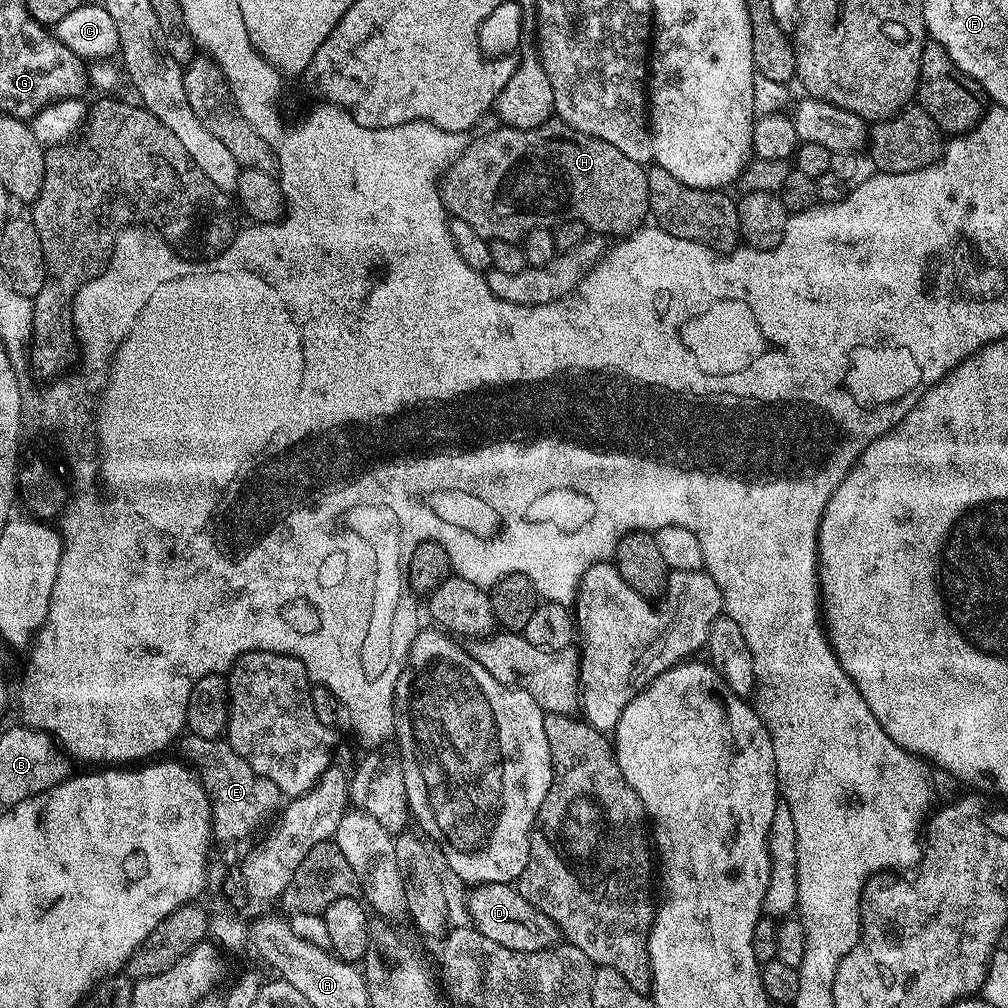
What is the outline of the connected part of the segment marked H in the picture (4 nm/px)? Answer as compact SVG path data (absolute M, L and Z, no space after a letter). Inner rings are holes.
M559 118L546 121L540 128L499 126L463 145L460 156L439 177L440 197L449 217L466 222L489 242L523 241L531 228L552 228L566 218L564 196L568 199L567 215L581 220L593 233L605 238L627 238L649 219L648 173L645 165L626 158L618 146L602 142L590 134L574 130Z

